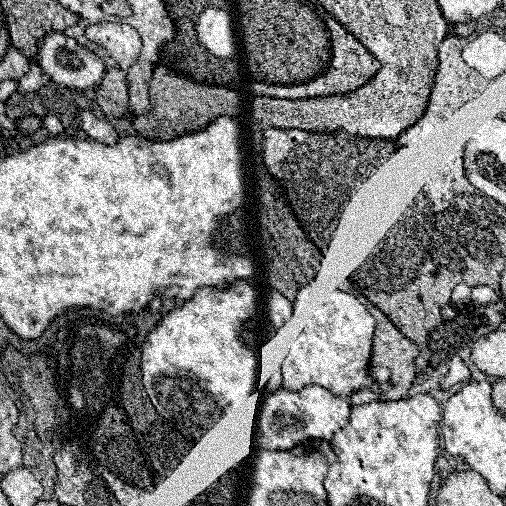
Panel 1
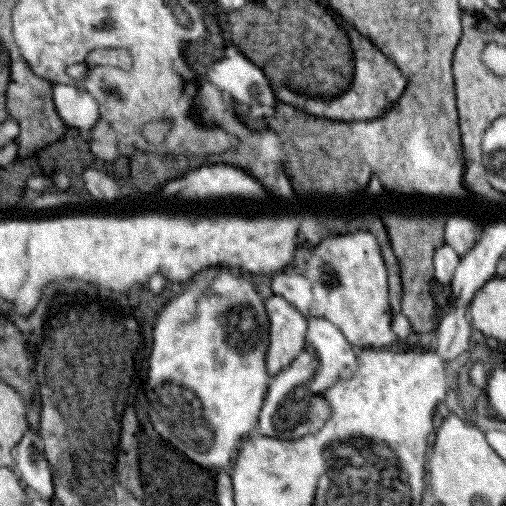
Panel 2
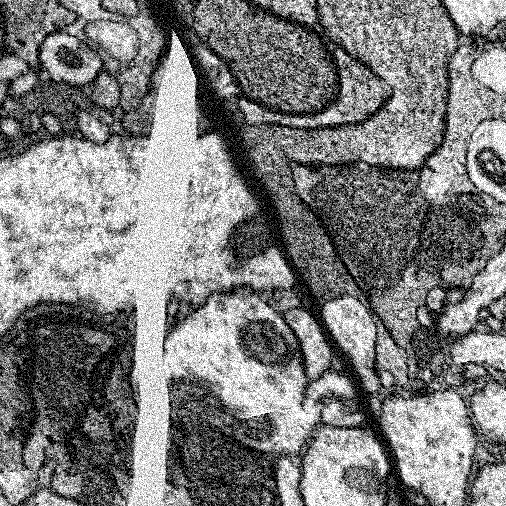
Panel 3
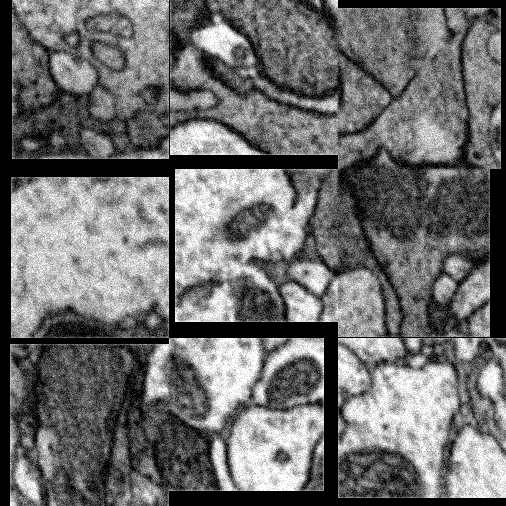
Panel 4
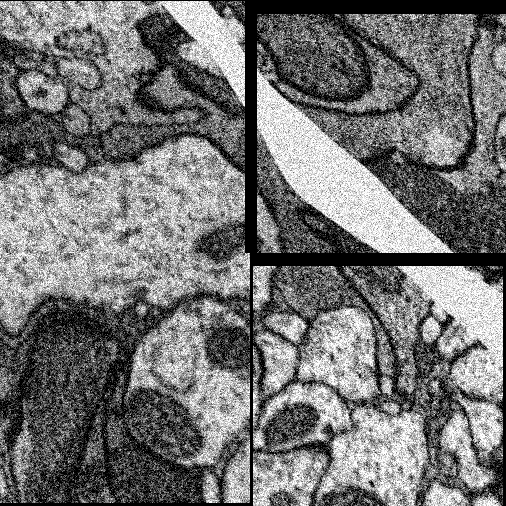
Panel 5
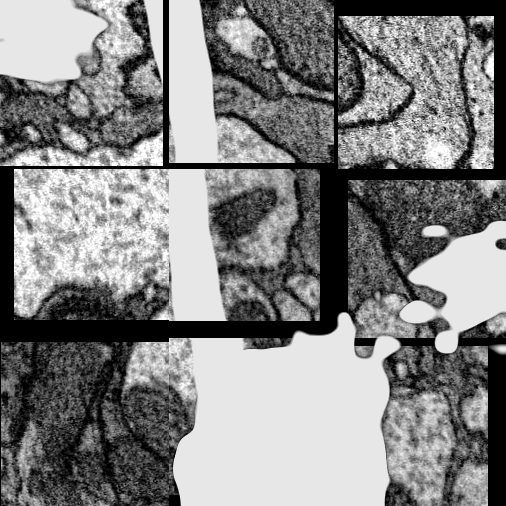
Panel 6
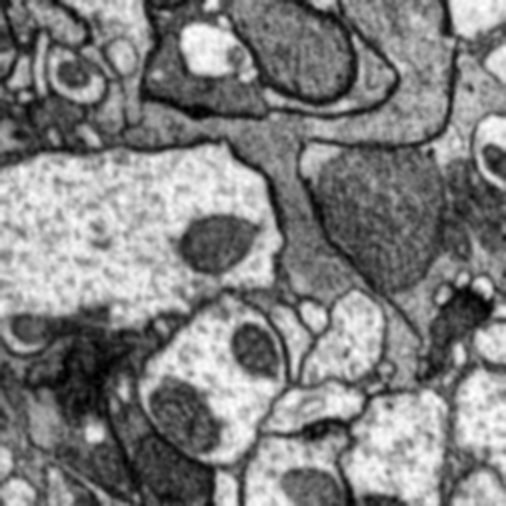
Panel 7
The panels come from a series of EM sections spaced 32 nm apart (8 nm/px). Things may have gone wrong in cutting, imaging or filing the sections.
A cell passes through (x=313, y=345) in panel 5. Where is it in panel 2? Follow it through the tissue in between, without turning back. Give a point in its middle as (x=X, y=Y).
(x=347, y=282)

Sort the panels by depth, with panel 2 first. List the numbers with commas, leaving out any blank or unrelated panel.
2, 4, 5, 6, 3, 1, 7

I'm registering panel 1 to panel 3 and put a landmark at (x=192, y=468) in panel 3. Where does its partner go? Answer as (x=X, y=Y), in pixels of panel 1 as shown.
(x=157, y=470)

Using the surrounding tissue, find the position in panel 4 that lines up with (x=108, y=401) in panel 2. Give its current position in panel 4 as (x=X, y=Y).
(x=102, y=417)

